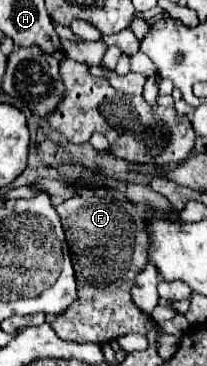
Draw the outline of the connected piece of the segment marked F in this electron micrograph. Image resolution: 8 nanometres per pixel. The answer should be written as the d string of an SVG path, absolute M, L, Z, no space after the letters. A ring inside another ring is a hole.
M90 195L66 199L56 205L56 211L62 219L78 279L78 301L64 313L46 317L56 335L66 341L104 343L128 333L148 335L154 331L154 319L130 299L130 287L138 271L146 265L150 247L146 219L138 213L136 205L128 199Z

